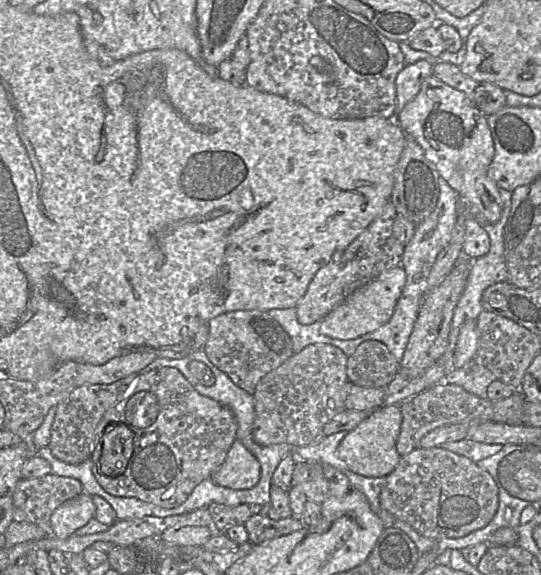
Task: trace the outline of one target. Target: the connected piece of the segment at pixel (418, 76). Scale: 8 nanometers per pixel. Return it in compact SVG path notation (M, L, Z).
M426 60L406 64L396 77L396 108L401 111L414 99L421 89L422 82L432 76L433 66Z

